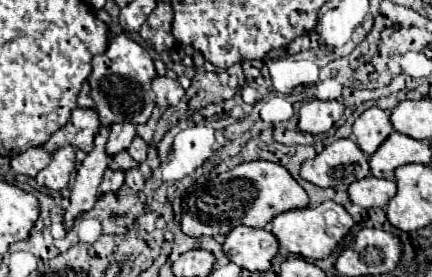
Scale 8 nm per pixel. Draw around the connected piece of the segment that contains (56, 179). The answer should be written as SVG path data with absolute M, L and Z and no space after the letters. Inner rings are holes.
M62 147L52 155L52 161L46 169L36 175L36 183L40 187L48 187L52 191L60 191L68 185L70 175L76 167L76 151L74 147Z

